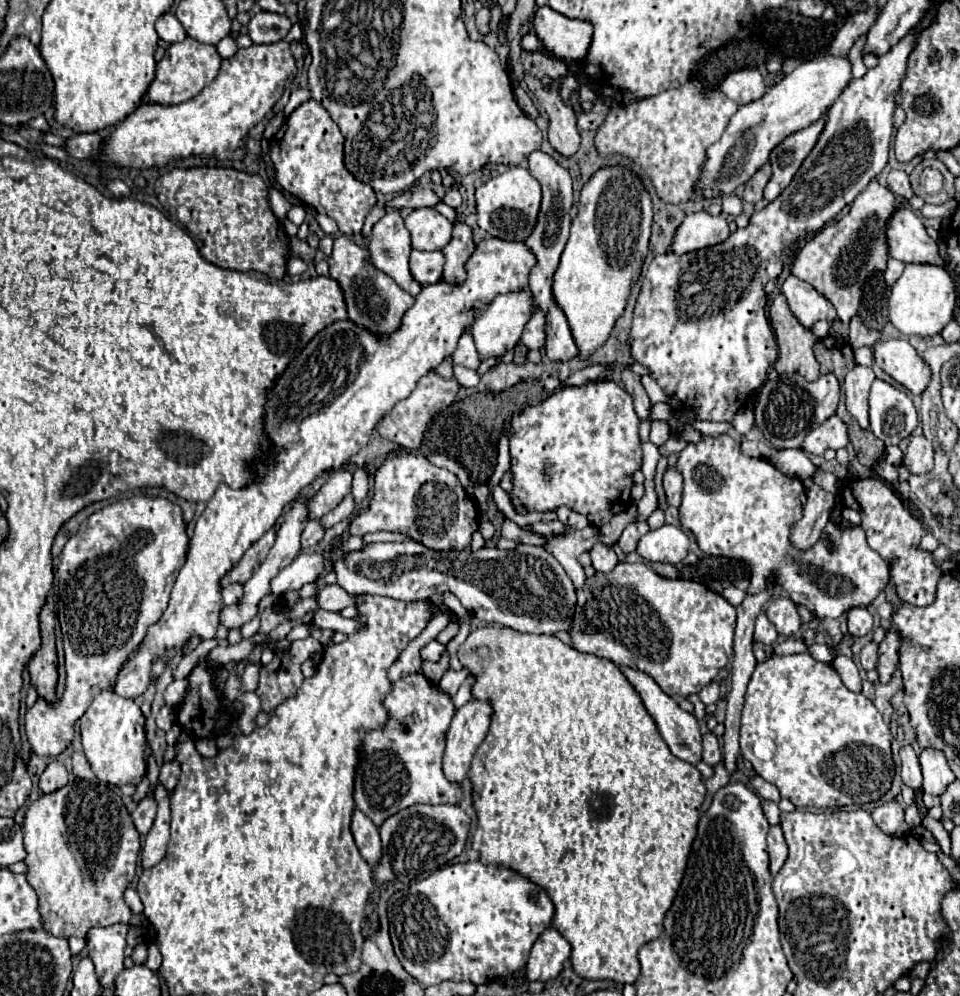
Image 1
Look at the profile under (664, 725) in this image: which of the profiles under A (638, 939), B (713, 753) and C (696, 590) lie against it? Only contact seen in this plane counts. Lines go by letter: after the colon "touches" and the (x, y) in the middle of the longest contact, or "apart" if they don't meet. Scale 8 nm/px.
A: touches (652, 718)
B: touches (701, 747)
C: touches (650, 677)

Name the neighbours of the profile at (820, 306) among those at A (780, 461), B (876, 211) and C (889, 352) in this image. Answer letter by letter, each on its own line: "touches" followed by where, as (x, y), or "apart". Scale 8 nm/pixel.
A: apart
B: touches (818, 292)
C: apart

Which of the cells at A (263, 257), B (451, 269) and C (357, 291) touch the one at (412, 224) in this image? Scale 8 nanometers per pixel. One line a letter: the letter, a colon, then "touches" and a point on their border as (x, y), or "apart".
A: apart
B: touches (450, 238)
C: apart

